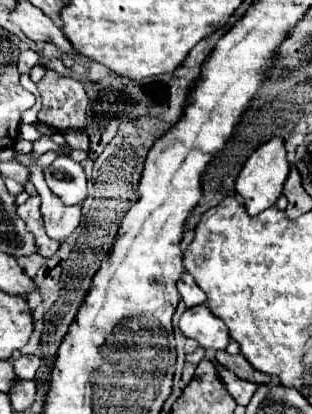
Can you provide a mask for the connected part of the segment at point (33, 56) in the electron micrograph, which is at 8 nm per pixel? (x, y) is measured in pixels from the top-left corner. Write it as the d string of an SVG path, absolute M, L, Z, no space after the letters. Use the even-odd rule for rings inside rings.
M31 49L29 51L21 51L17 67L19 67L21 73L29 73L37 65L37 61L39 61L39 53L37 51L31 51Z

